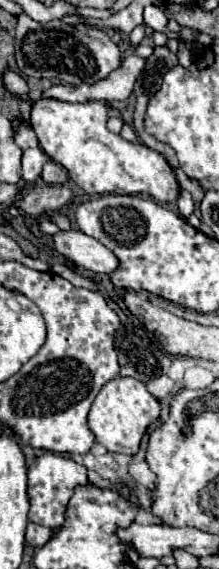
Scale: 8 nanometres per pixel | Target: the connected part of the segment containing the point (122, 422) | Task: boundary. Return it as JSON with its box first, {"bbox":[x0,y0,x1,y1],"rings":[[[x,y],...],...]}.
{"bbox":[88,377,160,455],"rings":[[[116,377],[108,381],[96,395],[88,415],[88,425],[96,441],[102,443],[108,451],[134,455],[140,449],[140,439],[146,427],[154,423],[158,415],[160,415],[160,403],[148,393],[142,381],[134,377]]]}

